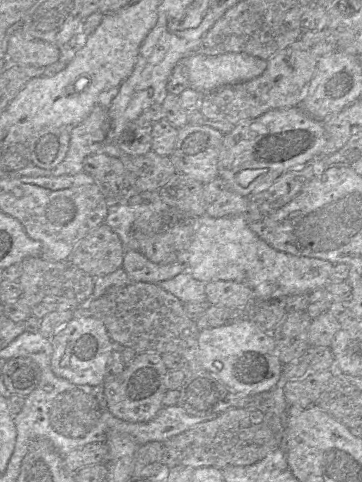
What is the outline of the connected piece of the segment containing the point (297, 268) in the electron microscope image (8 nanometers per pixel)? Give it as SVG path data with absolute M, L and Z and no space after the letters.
M246 215L200 216L199 227L188 248L188 271L195 279L205 284L215 280L243 283L253 289L254 298L260 299L285 298L325 287L333 266L327 260L295 256L272 248L250 229Z

